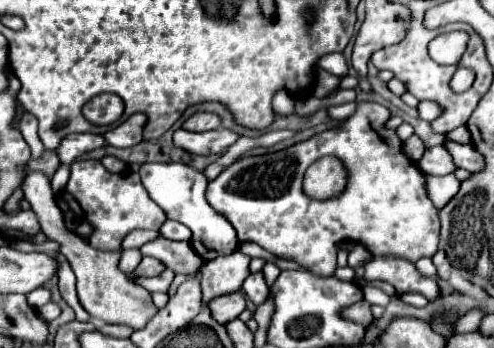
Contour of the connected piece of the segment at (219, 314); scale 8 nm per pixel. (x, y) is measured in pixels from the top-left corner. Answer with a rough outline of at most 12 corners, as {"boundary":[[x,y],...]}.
{"boundary":[[241,292],[219,296],[209,304],[221,324],[235,320],[247,302]]}

